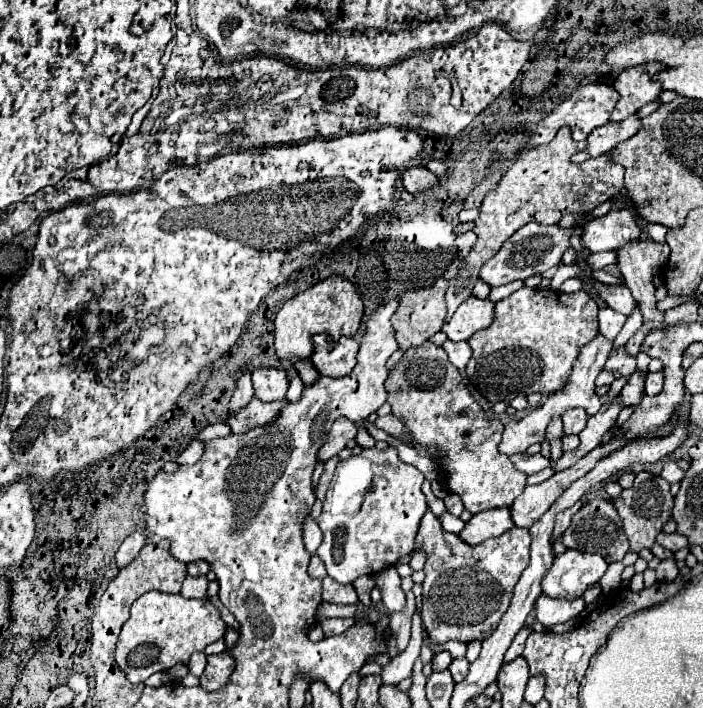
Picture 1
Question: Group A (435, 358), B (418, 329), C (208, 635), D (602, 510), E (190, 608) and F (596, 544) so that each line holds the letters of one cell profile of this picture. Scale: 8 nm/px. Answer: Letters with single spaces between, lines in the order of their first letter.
A
B
C E
D F

